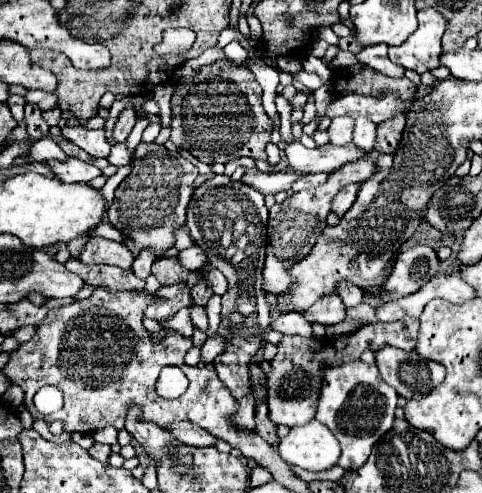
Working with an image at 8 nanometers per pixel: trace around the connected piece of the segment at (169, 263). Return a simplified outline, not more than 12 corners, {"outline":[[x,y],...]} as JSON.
{"outline":[[176,257],[156,259],[152,273],[162,285],[184,281],[184,269]]}

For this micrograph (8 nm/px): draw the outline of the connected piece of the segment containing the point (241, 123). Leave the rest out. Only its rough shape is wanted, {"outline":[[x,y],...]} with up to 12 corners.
{"outline":[[244,65],[172,95],[170,141],[202,163],[266,159],[272,121]]}

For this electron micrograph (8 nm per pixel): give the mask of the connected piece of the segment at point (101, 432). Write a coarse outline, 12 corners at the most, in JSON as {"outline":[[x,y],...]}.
{"outline":[[114,427],[98,429],[94,441],[118,443],[118,431]]}

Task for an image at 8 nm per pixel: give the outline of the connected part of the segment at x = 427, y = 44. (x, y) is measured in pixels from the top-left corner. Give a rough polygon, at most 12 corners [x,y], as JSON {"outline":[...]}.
{"outline":[[418,11],[418,29],[388,47],[390,61],[418,75],[438,67],[446,19]]}

